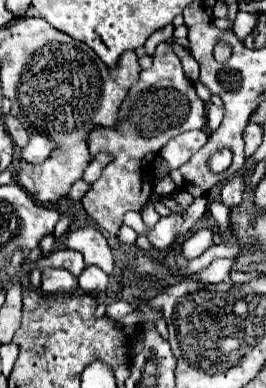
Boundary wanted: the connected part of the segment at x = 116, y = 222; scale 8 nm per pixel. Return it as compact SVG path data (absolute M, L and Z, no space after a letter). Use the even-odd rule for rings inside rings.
M158 43L156 53L154 53L154 65L148 71L140 73L140 79L134 87L130 87L128 97L124 99L122 107L120 107L120 117L118 117L118 127L116 129L94 129L88 137L90 143L90 153L100 153L106 151L110 153L114 159L112 163L104 169L102 177L92 185L92 189L86 193L86 197L82 199L82 207L84 211L98 223L100 229L108 231L108 235L116 235L118 229L124 225L124 213L126 211L142 211L142 207L148 203L152 189L154 189L154 173L152 173L152 165L154 159L158 157L160 149L176 135L184 133L184 131L192 131L192 129L204 129L206 125L206 107L204 103L198 99L192 81L184 75L182 71L182 63L178 59L178 55L174 53L170 43Z

